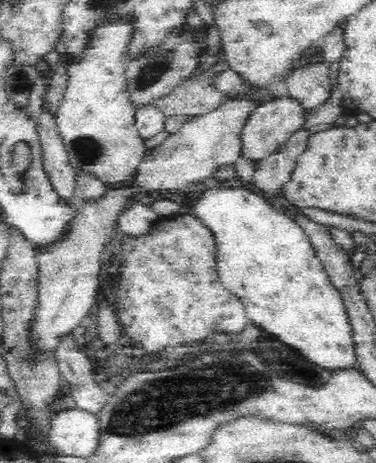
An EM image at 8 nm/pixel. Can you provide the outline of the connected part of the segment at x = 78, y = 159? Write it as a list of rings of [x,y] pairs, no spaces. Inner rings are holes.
[[[110,23],[109,26],[100,27],[93,36],[93,43],[84,54],[84,59],[69,62],[67,68],[67,91],[63,96],[61,105],[55,112],[55,125],[65,147],[69,166],[83,174],[90,174],[106,186],[124,182],[133,178],[134,172],[144,161],[147,149],[145,142],[139,136],[134,125],[134,112],[136,108],[123,90],[123,69],[126,63],[122,59],[123,49],[126,48],[127,37],[130,36],[130,27],[122,23]]]

